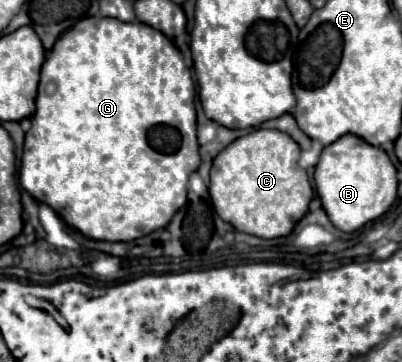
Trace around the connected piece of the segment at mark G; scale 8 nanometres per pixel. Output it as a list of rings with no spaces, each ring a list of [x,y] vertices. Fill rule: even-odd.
[[[113,17],[77,21],[49,51],[35,101],[37,111],[25,135],[19,181],[39,203],[47,203],[85,237],[133,241],[163,229],[187,203],[187,181],[199,167],[195,85],[181,51],[161,31],[139,21],[123,23]],[[97,131],[109,131],[109,143],[91,139],[99,137]]]

